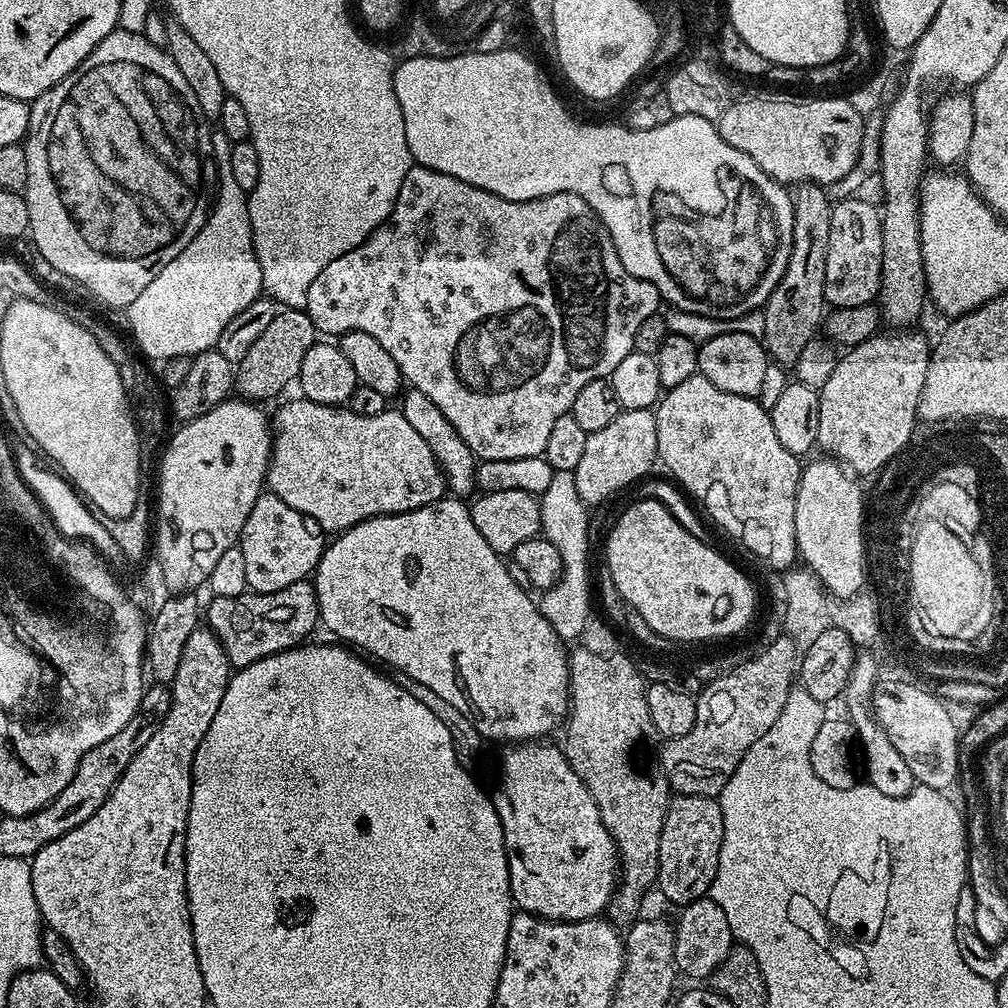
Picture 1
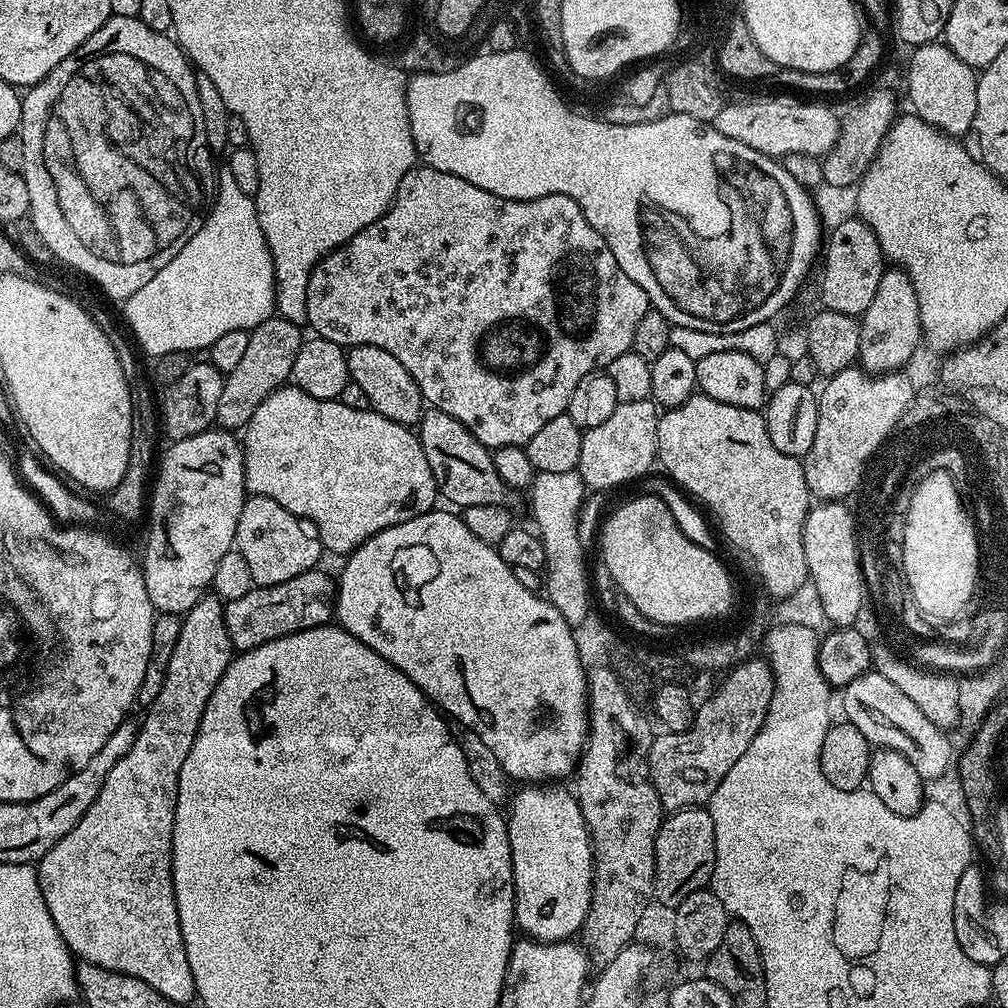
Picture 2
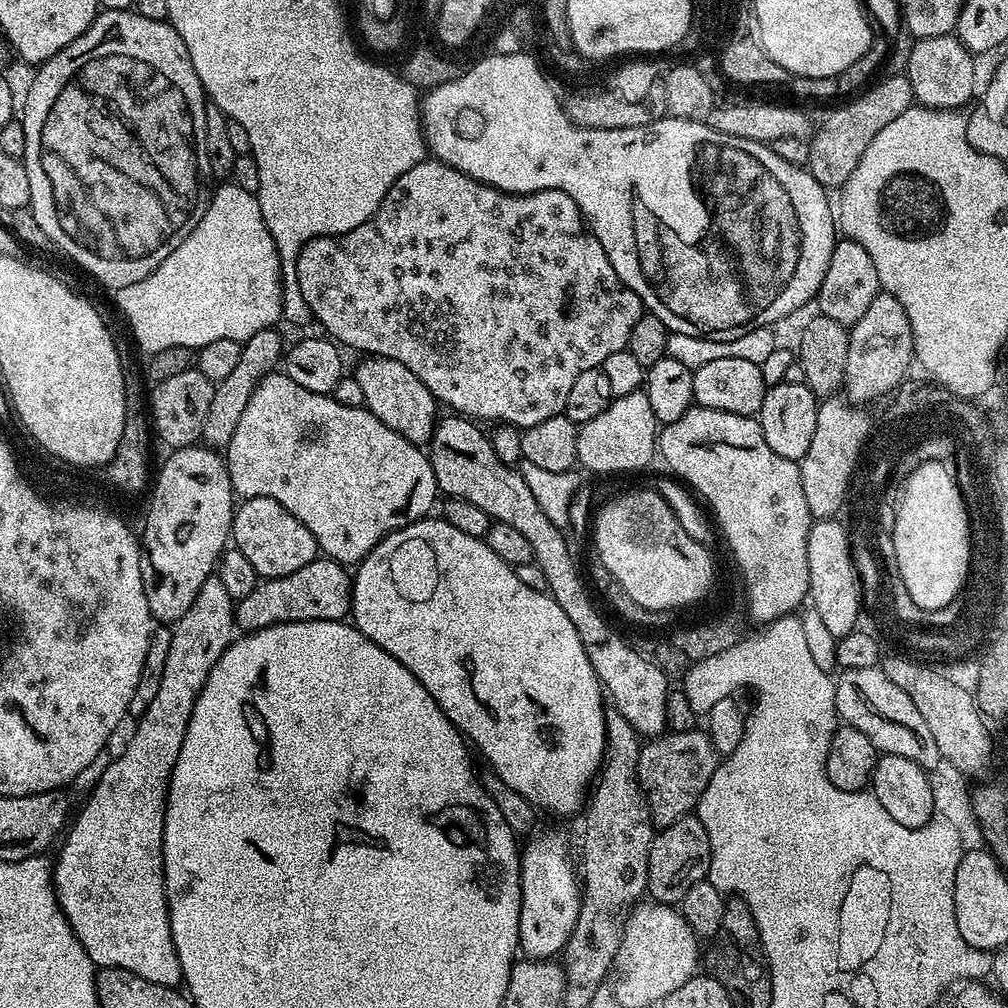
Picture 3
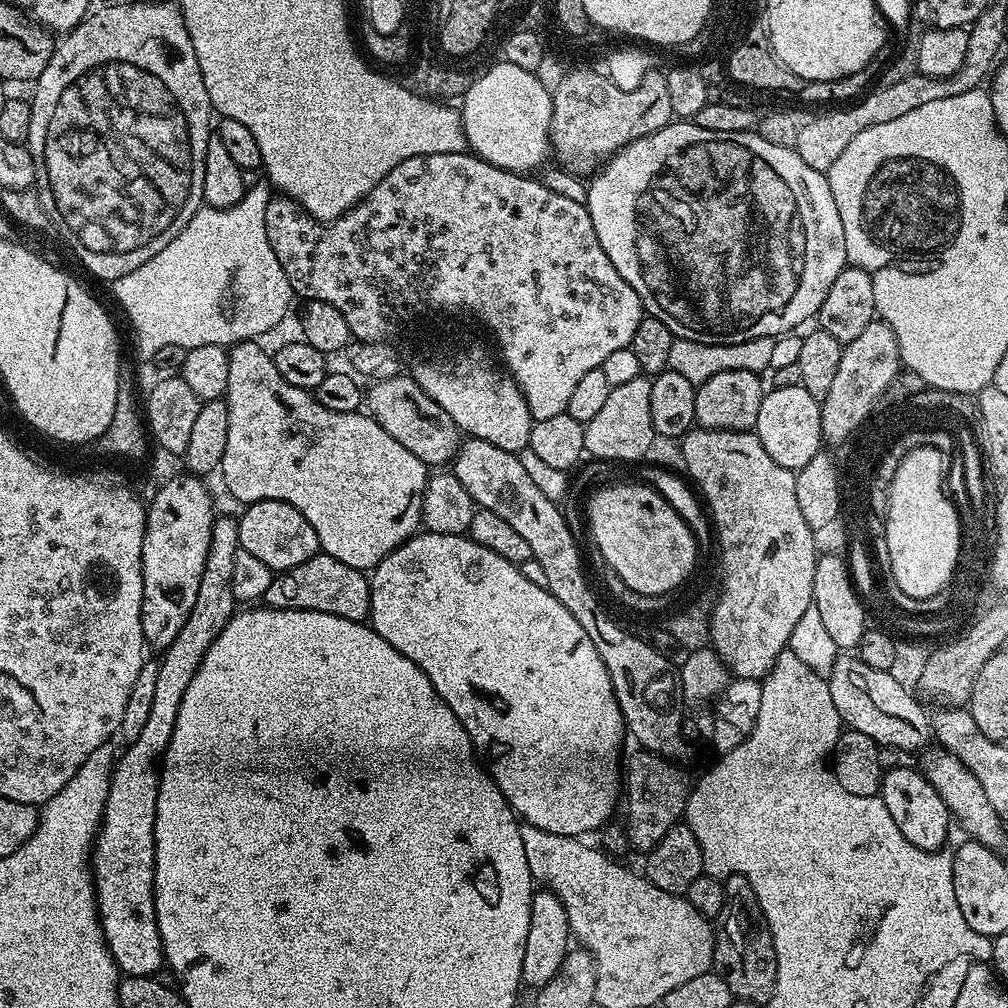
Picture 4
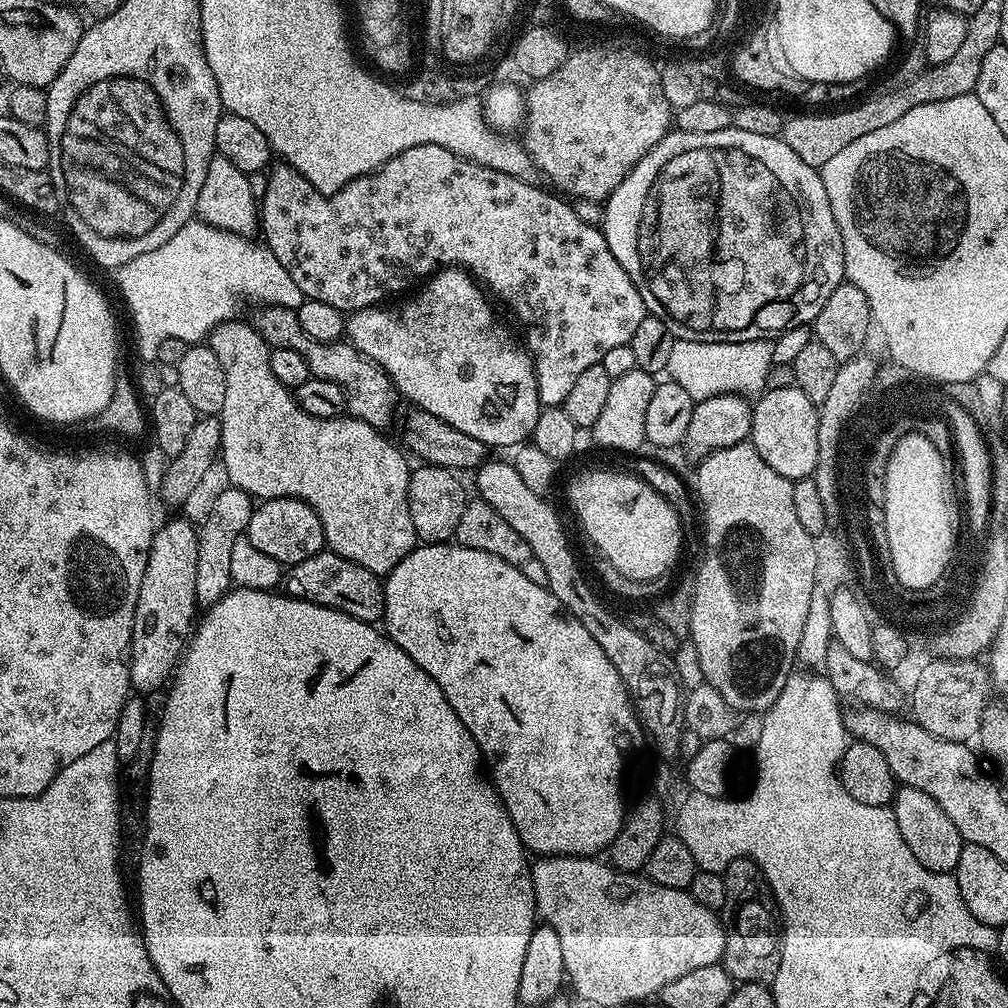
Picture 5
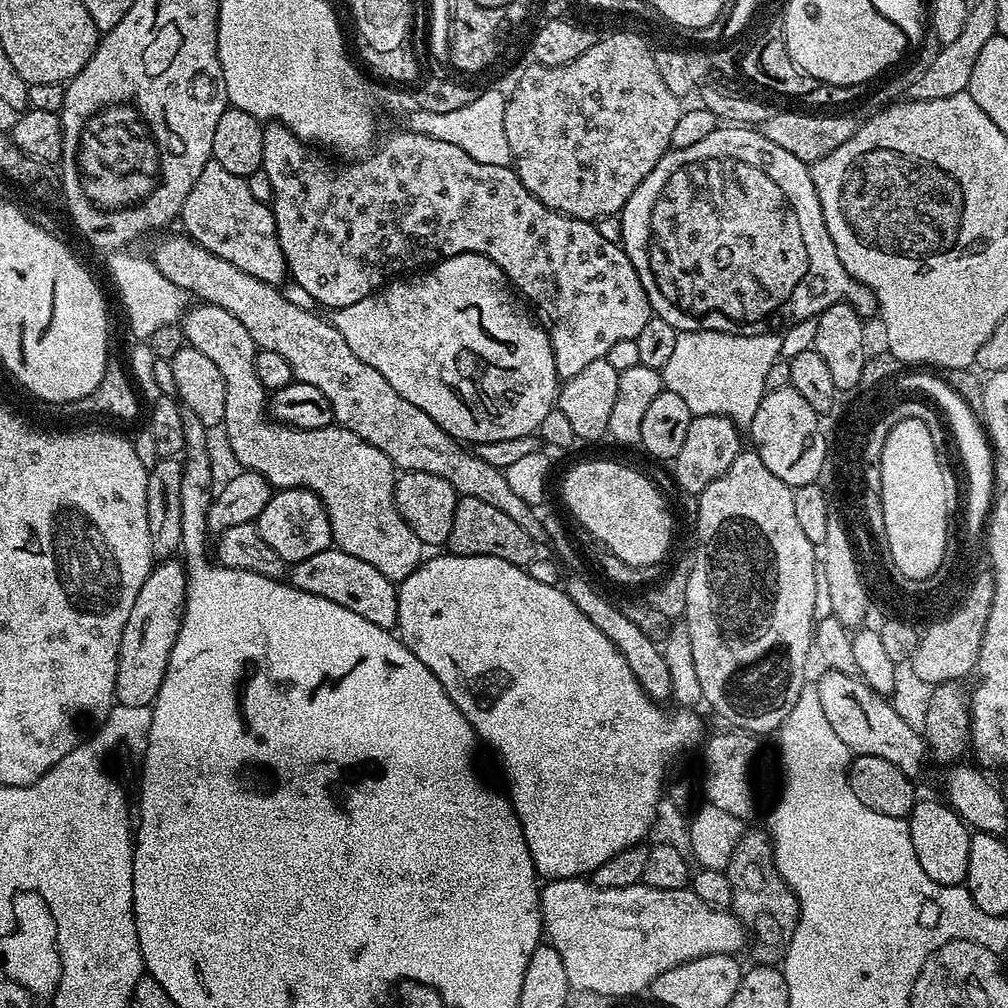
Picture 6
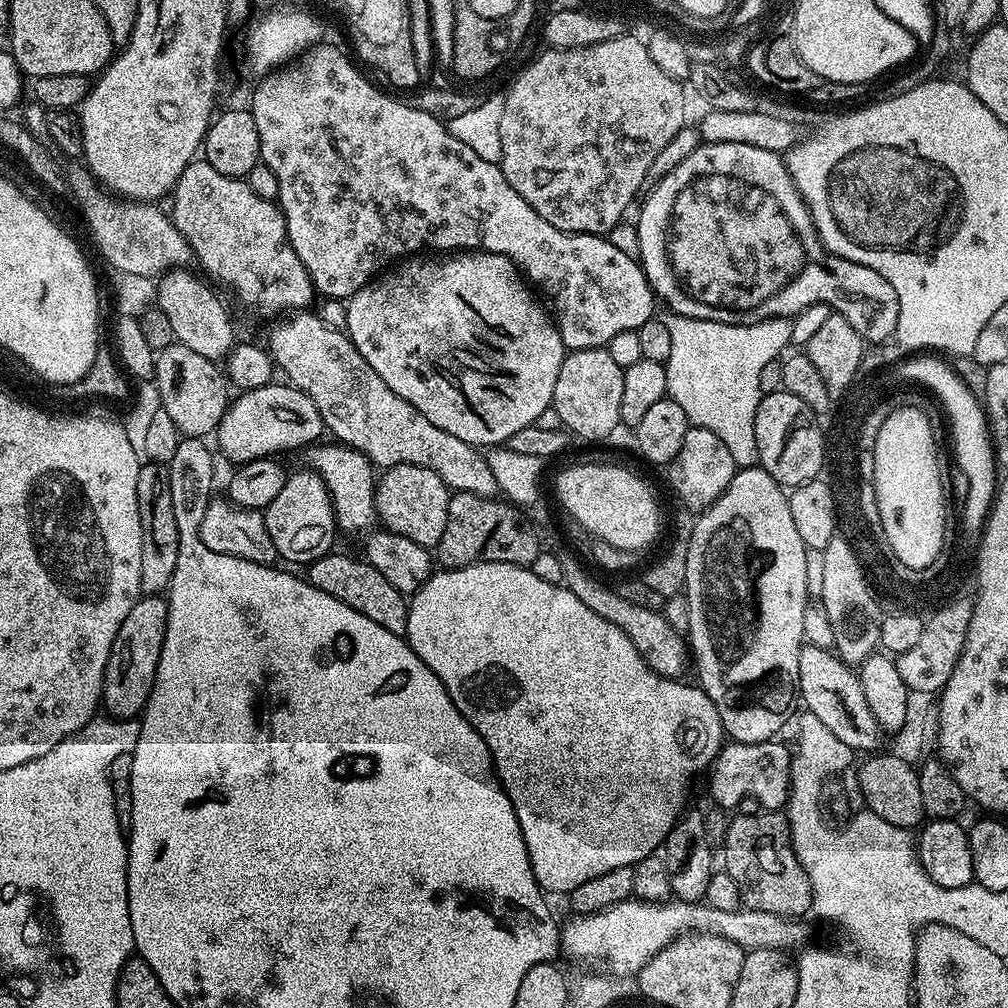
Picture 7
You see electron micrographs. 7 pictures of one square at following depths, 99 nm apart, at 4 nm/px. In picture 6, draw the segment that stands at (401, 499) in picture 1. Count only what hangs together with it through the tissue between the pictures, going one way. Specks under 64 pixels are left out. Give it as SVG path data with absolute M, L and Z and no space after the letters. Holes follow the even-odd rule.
M196 302L182 316L184 339L194 350L202 350L214 366L222 374L222 382L226 382L226 410L222 421L224 436L228 439L228 448L234 459L240 463L241 469L262 474L269 480L273 489L305 488L310 490L328 512L332 542L346 554L354 554L354 558L362 558L362 562L370 562L386 578L399 582L414 574L414 570L425 559L426 546L410 530L410 526L402 518L396 505L396 477L398 469L395 464L378 450L378 446L370 446L370 442L362 442L358 434L350 430L333 426L318 430L302 430L290 424L281 424L272 419L269 412L270 396L258 380L256 369L256 353L258 351L254 338L230 310L222 310L222 306Z

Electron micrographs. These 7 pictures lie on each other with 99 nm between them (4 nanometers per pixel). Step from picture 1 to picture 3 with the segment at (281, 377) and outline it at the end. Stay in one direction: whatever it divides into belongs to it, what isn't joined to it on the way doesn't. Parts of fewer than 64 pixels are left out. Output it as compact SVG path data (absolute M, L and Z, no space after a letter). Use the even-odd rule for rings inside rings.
M275 327L262 329L249 340L243 341L238 366L234 366L234 371L216 384L214 398L210 401L210 410L206 410L206 418L200 431L203 443L207 447L213 450L227 449L230 438L234 438L234 429L242 418L242 410L250 400L250 394L258 386L260 379L281 363L286 351L286 343L284 344L283 338L276 331Z

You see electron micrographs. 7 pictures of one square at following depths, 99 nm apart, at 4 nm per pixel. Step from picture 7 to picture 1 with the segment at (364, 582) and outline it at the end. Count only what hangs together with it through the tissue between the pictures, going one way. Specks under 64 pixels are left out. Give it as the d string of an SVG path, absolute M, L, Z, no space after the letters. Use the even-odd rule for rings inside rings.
M311 579L294 582L294 586L286 586L286 590L249 590L234 598L212 596L209 601L207 627L222 642L228 663L236 670L250 666L270 654L297 647L305 638L311 637L308 635L320 624L316 586Z

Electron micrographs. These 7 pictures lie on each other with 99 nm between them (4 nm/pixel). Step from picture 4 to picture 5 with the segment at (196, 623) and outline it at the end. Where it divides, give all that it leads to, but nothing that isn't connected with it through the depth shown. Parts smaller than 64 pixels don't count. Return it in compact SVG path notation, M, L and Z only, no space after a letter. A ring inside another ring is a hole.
M224 486L224 489L212 500L208 513L204 516L204 525L198 528L198 582L196 583L196 602L201 609L207 610L217 604L233 587L230 574L230 550L247 533L248 523L254 507L253 497L241 488Z

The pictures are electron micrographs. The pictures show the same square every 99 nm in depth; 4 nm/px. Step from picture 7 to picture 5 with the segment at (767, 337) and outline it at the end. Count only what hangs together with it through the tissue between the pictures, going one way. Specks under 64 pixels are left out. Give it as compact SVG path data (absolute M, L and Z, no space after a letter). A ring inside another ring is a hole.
M747 340L746 342L674 342L666 372L695 402L717 396L723 392L760 394L766 388L766 374L772 369L772 340Z

